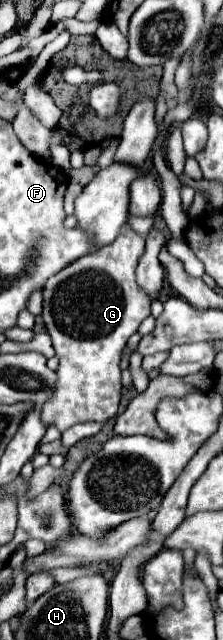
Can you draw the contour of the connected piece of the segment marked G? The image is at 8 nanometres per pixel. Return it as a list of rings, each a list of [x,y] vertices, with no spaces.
[[[126,223],[114,243],[98,249],[96,253],[90,253],[72,261],[70,265],[66,265],[66,269],[58,271],[46,281],[42,289],[44,293],[42,319],[52,337],[56,357],[60,359],[60,367],[56,371],[58,381],[56,381],[54,393],[42,405],[42,423],[46,427],[54,425],[58,431],[66,431],[68,427],[76,423],[86,423],[86,421],[104,423],[118,413],[120,391],[122,391],[120,353],[126,341],[130,339],[130,335],[136,333],[140,323],[150,315],[150,303],[152,303],[150,295],[138,287],[136,275],[134,275],[142,249],[144,249],[144,237],[134,233],[130,229],[130,223]]]

